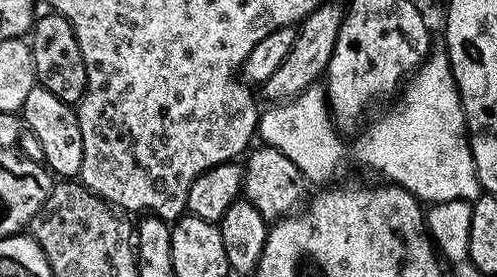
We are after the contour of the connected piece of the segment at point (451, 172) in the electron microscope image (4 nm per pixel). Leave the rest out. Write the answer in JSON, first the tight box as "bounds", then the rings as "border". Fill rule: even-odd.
{"bounds":[358,49,481,204],"border":[[[432,49],[419,69],[407,79],[402,87],[402,94],[403,99],[380,122],[373,123],[371,130],[364,129],[358,135],[360,160],[369,169],[384,174],[387,177],[384,179],[388,183],[405,188],[415,195],[420,203],[430,204],[445,200],[474,202],[481,193],[481,187],[475,161],[471,155],[471,139],[467,136],[467,121],[463,115],[459,89],[451,71],[451,61],[446,49]]]}

